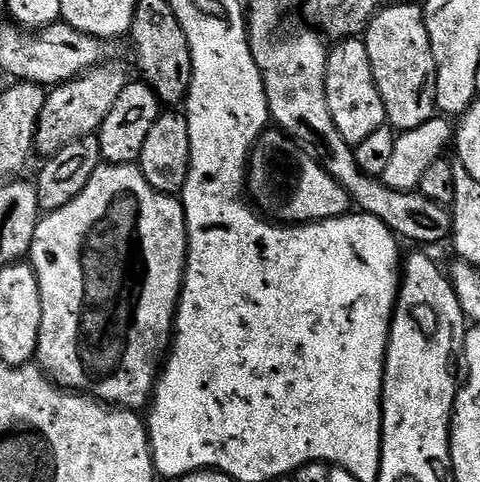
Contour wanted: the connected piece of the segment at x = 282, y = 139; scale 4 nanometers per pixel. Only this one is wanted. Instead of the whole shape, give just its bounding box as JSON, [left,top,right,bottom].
[249,128,351,224]

